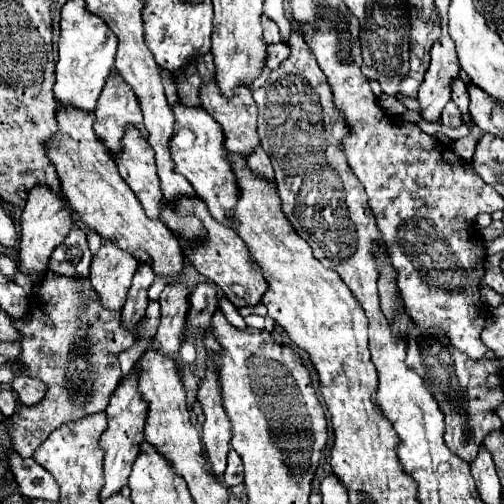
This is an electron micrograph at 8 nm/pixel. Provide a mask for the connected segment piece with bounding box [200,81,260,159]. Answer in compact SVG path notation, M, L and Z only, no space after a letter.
M212 81L212 83L204 83L202 89L200 89L200 101L202 101L202 107L206 109L208 115L212 115L222 131L224 131L224 137L226 137L226 149L230 153L240 153L242 157L250 157L252 151L258 147L260 143L260 137L258 137L258 123L256 123L256 115L258 115L258 109L256 109L256 103L252 99L252 91L246 89L246 87L238 87L234 91L234 97L226 99L226 97L220 97L220 89L218 85Z

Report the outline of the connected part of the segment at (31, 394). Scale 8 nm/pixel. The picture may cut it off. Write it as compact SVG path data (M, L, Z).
M28 375L16 377L12 381L12 389L18 393L18 397L24 405L38 405L46 397L46 391L48 391L44 383L40 383L34 377L28 377Z

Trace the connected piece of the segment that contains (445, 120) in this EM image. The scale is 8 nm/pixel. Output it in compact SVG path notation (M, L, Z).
M452 101L444 107L440 123L446 125L446 127L460 127L462 125L462 115L460 115L460 111L454 111L454 103Z

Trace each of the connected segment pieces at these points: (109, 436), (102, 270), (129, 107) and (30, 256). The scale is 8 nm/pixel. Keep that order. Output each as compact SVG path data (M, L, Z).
M136 365L120 381L120 385L116 387L116 393L112 393L106 413L108 413L108 429L102 433L102 439L100 439L100 445L106 451L106 461L104 461L106 485L100 493L100 499L106 499L112 493L118 493L128 483L130 469L132 469L132 465L140 453L140 445L144 441L144 417L148 415L148 405L144 405L144 401L140 401L140 391L136 389Z
M104 241L102 249L92 259L90 283L108 311L120 311L130 289L130 281L138 269L138 261L120 251L112 241Z
M118 71L110 73L94 115L96 135L100 137L100 141L104 141L106 149L112 155L118 155L122 151L122 137L126 133L126 127L128 125L138 127L142 123L138 99L134 97L132 89L124 83Z
M36 185L28 193L26 207L22 211L22 235L20 235L20 271L34 273L34 271L46 271L48 259L52 251L64 241L68 231L74 227L72 213L64 205L64 201L48 187Z

